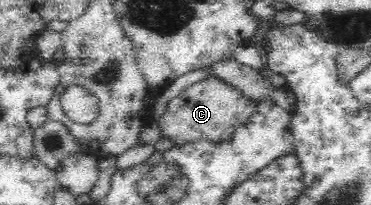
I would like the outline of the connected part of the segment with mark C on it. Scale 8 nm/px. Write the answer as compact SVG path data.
M214 77L188 85L182 92L181 96L170 101L168 111L158 121L161 137L174 140L178 146L201 140L228 141L236 128L246 123L258 107L256 100L246 98L241 91Z

